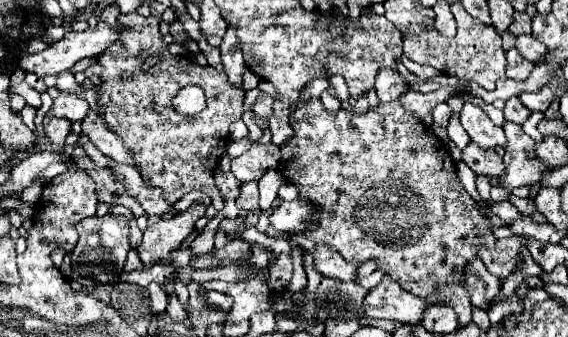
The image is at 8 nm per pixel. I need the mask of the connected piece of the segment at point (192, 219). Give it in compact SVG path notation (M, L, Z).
M194 201L184 213L172 219L160 219L156 225L150 225L144 231L144 239L140 243L138 255L144 263L144 269L152 265L168 265L170 253L180 247L180 243L192 233L196 221L206 215L206 205L202 201Z

